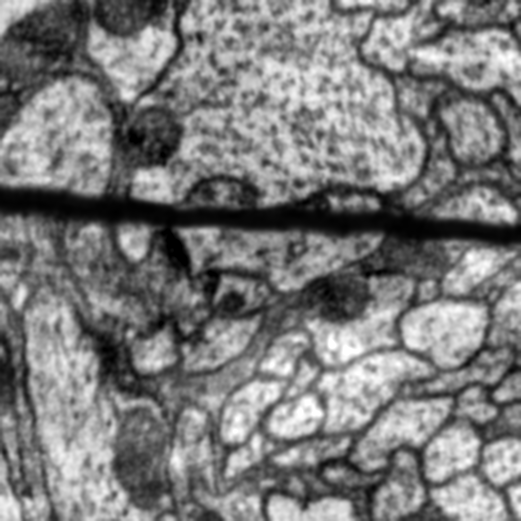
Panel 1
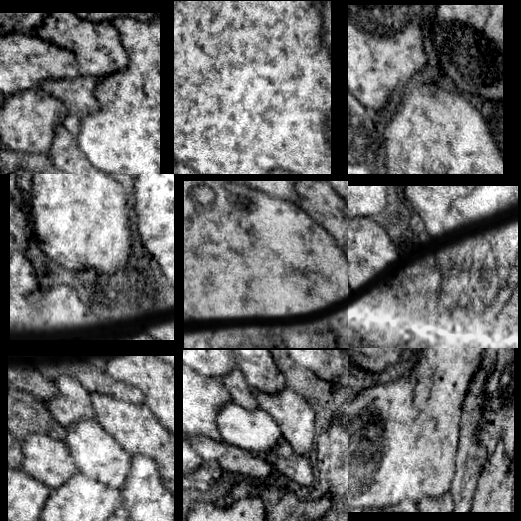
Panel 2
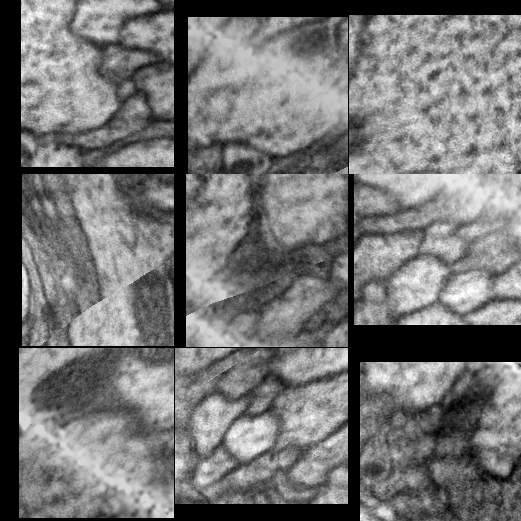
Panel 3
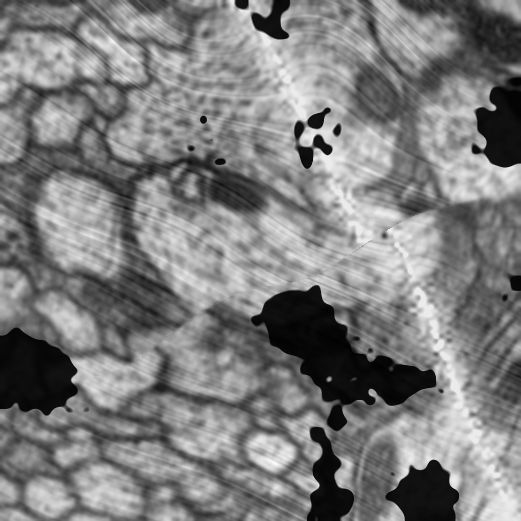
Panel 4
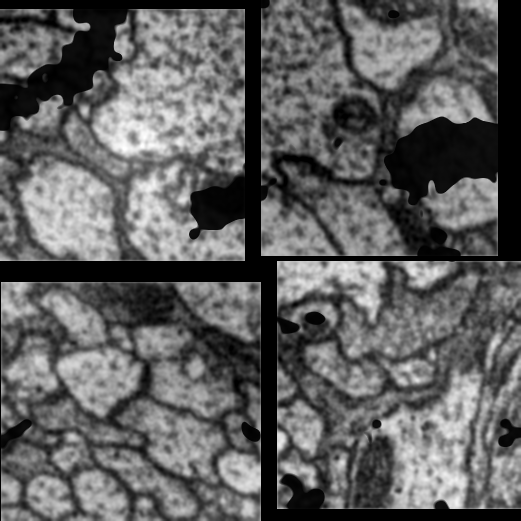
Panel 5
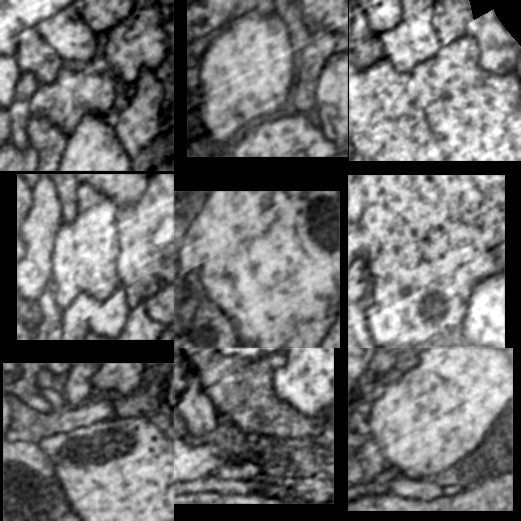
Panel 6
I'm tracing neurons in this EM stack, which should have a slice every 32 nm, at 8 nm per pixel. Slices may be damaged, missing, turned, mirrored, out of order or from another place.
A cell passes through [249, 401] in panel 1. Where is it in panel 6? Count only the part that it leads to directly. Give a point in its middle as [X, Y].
[122, 371]

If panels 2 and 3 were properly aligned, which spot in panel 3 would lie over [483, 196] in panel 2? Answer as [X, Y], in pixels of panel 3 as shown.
[35, 479]

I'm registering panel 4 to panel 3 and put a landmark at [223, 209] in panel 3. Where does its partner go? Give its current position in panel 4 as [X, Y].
[156, 214]

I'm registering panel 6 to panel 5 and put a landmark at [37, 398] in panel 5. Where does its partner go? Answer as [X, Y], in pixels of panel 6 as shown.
[53, 107]

